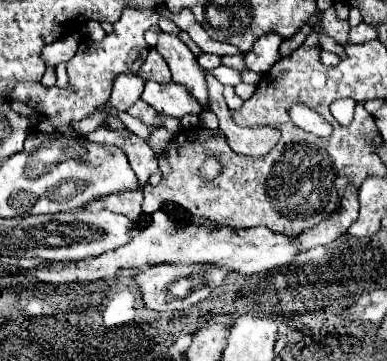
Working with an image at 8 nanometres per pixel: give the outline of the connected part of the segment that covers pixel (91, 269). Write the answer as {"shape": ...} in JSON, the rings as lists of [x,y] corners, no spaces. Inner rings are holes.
{"shape":[[[163,211],[153,213],[153,221],[145,229],[133,229],[133,239],[113,251],[107,251],[99,257],[89,257],[77,263],[51,263],[33,269],[19,269],[19,273],[27,275],[29,281],[45,281],[45,283],[67,283],[67,281],[97,281],[97,279],[113,279],[119,269],[125,267],[141,267],[149,263],[213,263],[217,267],[225,267],[239,275],[267,273],[277,267],[287,267],[295,263],[295,257],[301,249],[295,249],[295,237],[291,235],[275,235],[265,227],[255,227],[249,231],[235,231],[229,227],[199,227],[199,225],[175,225]]]}

